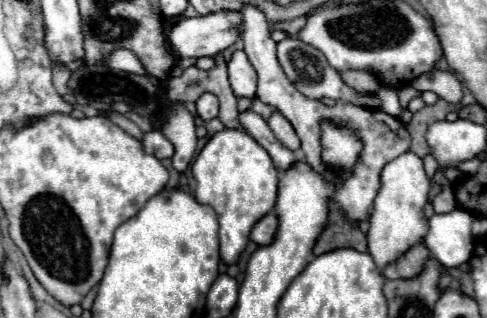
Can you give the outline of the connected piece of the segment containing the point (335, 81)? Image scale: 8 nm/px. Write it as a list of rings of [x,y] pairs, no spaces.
[[[286,36],[282,42],[278,42],[276,50],[278,50],[278,62],[280,62],[284,74],[296,86],[296,90],[302,92],[306,98],[310,98],[310,100],[322,100],[322,98],[346,100],[346,102],[352,102],[352,104],[358,104],[358,106],[364,106],[364,108],[378,108],[380,106],[380,98],[378,96],[374,96],[374,94],[362,94],[362,92],[356,92],[354,88],[346,86],[342,82],[340,74],[328,64],[328,60],[324,58],[324,54],[318,52],[316,48],[304,44],[304,42],[296,40],[296,38]]]

